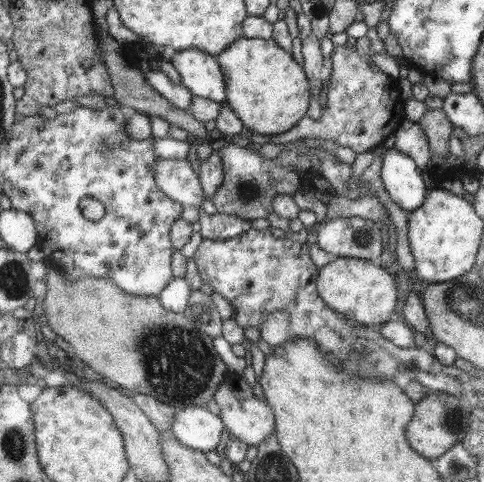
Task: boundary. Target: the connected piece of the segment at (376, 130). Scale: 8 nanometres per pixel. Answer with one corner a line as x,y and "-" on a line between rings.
366,36
355,38
354,47
333,46
331,59
331,73
326,88
326,106
321,110
321,117
316,121
308,117
301,117
297,124
289,131
273,136
277,144
290,146
301,138
329,139
340,147
347,147
358,156
365,152
371,152
382,145
384,139
390,135
388,127
392,123
392,95
390,85
392,79
388,79
382,71
370,69
370,40

